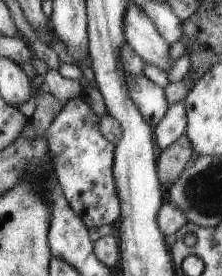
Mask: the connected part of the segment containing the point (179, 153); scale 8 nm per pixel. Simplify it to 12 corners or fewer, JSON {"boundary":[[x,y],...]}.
{"boundary":[[180,136],[159,154],[159,180],[173,184],[189,166],[194,147]]}

